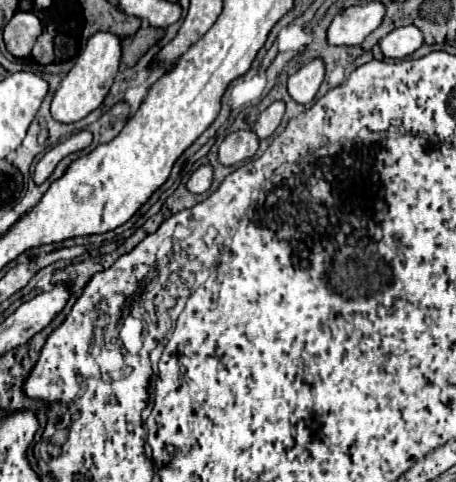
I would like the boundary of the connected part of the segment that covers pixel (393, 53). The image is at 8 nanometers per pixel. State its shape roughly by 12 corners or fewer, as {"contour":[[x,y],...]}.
{"contour":[[402,26],[380,40],[386,58],[402,60],[418,50],[424,36]]}

